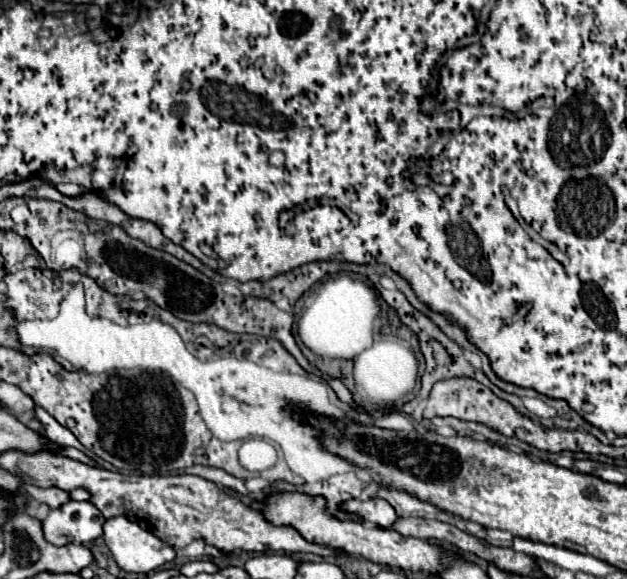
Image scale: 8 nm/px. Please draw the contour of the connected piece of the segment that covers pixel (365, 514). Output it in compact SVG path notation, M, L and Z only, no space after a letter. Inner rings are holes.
M351 499L347 503L343 503L343 509L357 513L359 517L363 517L367 523L379 525L379 527L391 527L393 521L397 521L397 513L395 509L385 501L385 499Z

